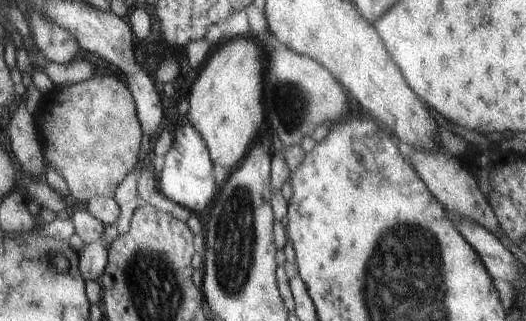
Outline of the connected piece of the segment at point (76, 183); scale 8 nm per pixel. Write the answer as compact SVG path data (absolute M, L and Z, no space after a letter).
M103 75L95 76L91 81L70 86L68 88L55 87L48 94L42 96L42 100L35 112L36 123L40 129L42 142L46 145L46 157L48 161L60 169L61 173L67 179L71 195L74 197L77 204L86 204L97 196L115 197L116 191L120 188L125 180L133 173L134 167L138 166L140 160L140 151L142 151L142 139L144 139L145 130L143 123L139 119L139 110L135 101L135 95L120 79L116 77L104 77Z

